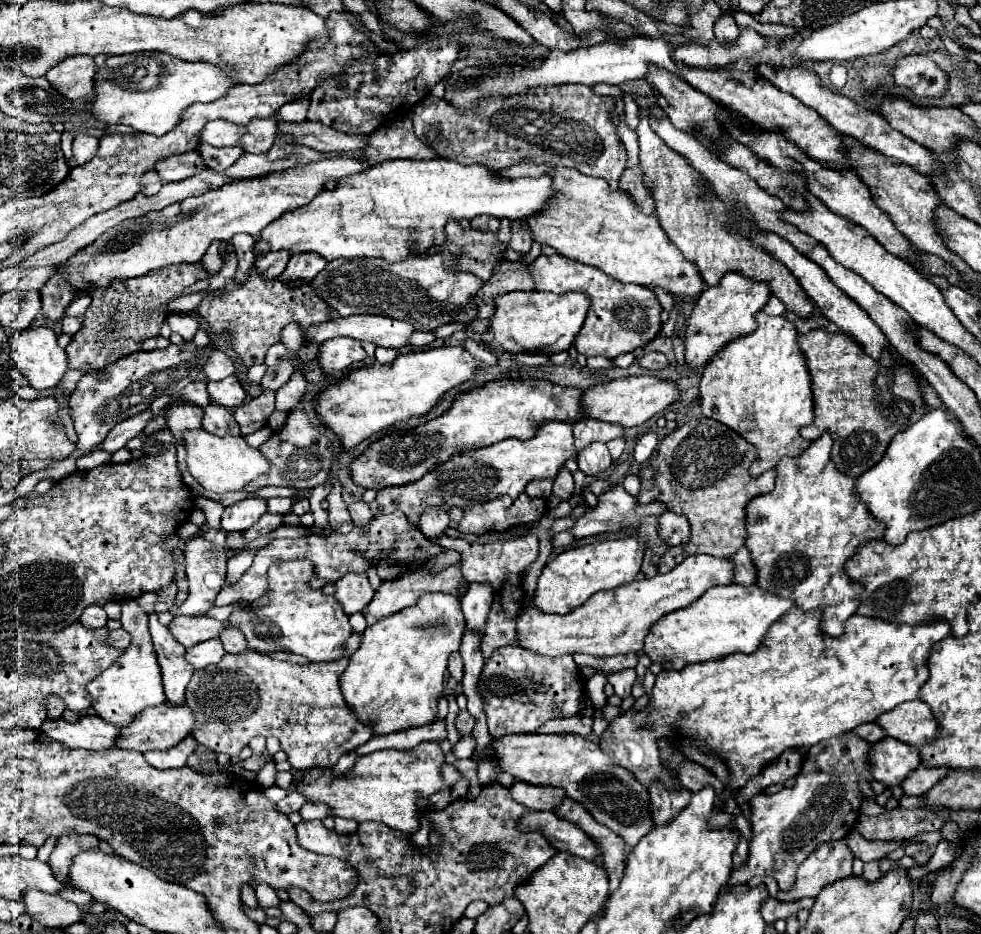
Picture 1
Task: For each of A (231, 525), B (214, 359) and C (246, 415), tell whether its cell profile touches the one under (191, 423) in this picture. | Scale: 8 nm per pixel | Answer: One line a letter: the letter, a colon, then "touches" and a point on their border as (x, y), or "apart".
A: apart
B: apart
C: apart

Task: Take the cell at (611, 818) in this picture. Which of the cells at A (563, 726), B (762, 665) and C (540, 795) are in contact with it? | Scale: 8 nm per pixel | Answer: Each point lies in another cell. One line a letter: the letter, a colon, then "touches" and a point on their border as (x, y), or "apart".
A: touches (562, 733)
B: touches (621, 766)
C: touches (543, 784)

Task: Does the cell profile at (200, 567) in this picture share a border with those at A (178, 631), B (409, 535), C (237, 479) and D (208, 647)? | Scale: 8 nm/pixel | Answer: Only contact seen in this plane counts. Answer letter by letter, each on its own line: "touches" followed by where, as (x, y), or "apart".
A: touches (190, 615)
B: touches (217, 595)
C: apart
D: apart

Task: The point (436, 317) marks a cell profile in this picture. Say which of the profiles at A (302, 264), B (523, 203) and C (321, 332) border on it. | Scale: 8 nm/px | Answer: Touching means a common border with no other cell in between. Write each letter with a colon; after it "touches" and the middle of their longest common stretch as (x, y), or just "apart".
A: touches (321, 270)
B: touches (377, 256)
C: touches (381, 315)

